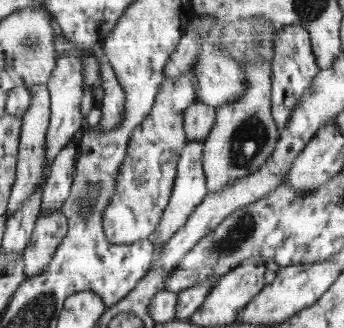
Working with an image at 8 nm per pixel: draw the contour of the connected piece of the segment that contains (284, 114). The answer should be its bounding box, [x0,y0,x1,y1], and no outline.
[271,26,320,129]

